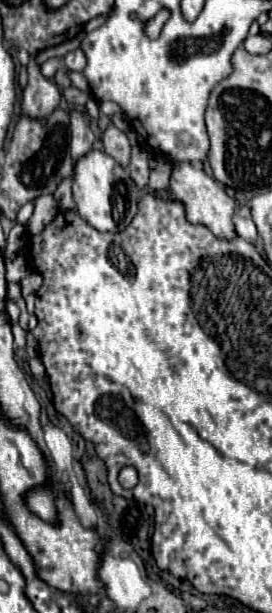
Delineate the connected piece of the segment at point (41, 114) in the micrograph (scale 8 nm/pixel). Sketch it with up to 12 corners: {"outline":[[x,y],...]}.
{"outline":[[32,56],[22,114],[44,120],[58,108],[58,86]]}

